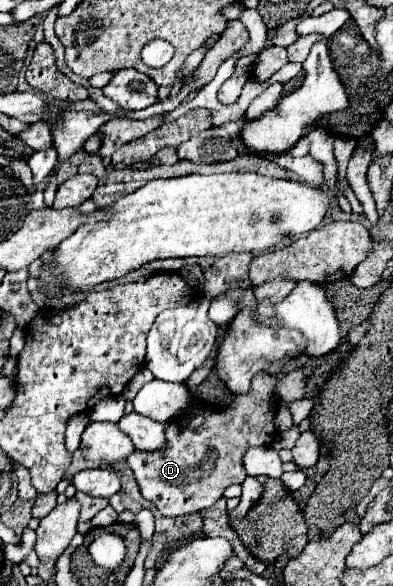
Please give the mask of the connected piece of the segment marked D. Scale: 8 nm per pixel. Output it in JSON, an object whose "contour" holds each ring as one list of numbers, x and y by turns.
{"contour":[[261,373,253,379,251,391,247,395,237,395,229,407,219,411,217,407,201,405,201,409,193,411,185,429,179,429,177,421,169,421,165,449,131,453,127,463,135,473,143,499,151,501,161,515,177,517,207,509,223,497,229,485,241,485,247,477,243,469,245,451,249,447,271,445,277,439,277,429,273,425,279,407,273,393,275,383,275,377]]}

